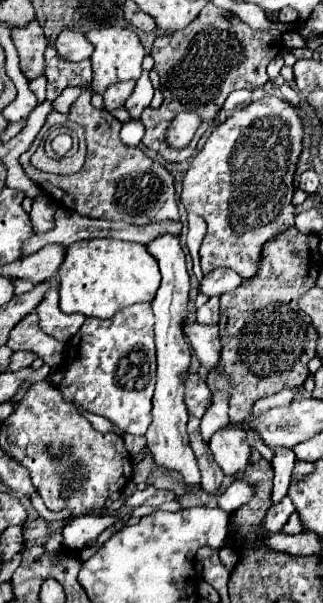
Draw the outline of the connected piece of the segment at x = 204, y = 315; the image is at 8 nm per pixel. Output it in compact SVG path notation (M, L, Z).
M212 296L208 298L208 302L196 310L196 320L200 324L218 324L218 296Z

